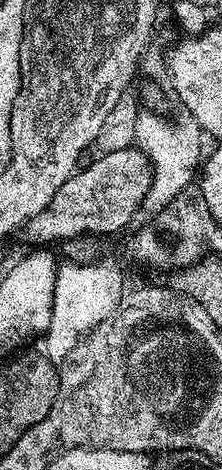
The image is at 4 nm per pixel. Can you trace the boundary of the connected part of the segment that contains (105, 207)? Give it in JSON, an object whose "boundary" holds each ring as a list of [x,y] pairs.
{"boundary":[[[132,146],[130,148],[126,148],[125,150],[113,150],[112,152],[102,153],[98,157],[100,160],[95,160],[92,164],[84,163],[82,167],[76,170],[72,176],[68,179],[67,182],[59,190],[57,190],[57,194],[54,194],[53,200],[49,202],[47,206],[36,217],[32,220],[28,221],[26,224],[22,225],[21,235],[23,234],[24,238],[28,240],[29,243],[33,244],[31,246],[47,246],[50,245],[50,240],[59,240],[59,242],[66,242],[70,240],[74,240],[76,237],[86,237],[90,234],[92,237],[103,238],[103,236],[107,236],[110,232],[119,232],[123,227],[126,226],[127,223],[130,222],[131,219],[134,218],[135,215],[140,215],[141,209],[143,207],[143,203],[147,201],[147,195],[151,192],[153,187],[153,169],[151,167],[151,159],[147,155],[138,148],[138,146]]]}

